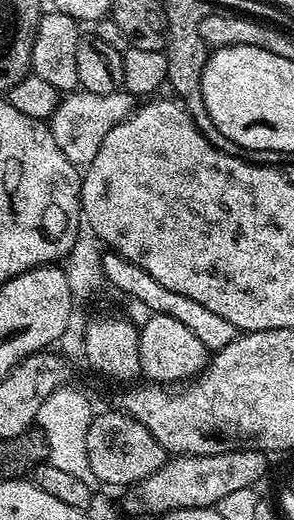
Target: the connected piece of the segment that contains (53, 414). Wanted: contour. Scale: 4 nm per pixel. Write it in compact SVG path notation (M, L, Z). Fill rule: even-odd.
M72 385L57 387L37 408L34 425L40 434L45 436L47 445L47 462L53 468L62 468L70 472L77 480L82 480L86 486L95 488L100 485L97 476L93 476L93 468L89 468L89 452L85 452L85 436L89 432L89 424L93 417L91 402L79 390L73 390Z

